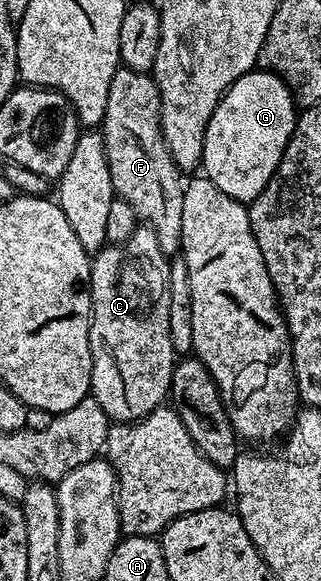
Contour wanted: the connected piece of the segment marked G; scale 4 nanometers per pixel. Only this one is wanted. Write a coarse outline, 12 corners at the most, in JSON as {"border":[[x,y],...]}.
{"border":[[275,72],[224,91],[202,172],[251,202],[282,162],[298,104]]}

